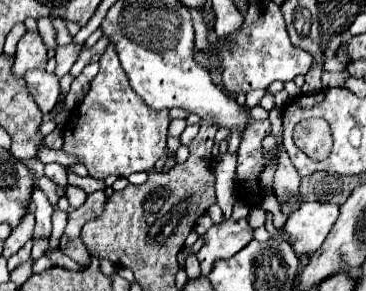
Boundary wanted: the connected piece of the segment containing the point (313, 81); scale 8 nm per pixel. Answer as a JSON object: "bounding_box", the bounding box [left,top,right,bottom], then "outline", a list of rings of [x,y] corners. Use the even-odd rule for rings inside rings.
{"bounding_box":[303,63,323,93],"outline":[[[315,63],[315,67],[305,75],[305,85],[303,85],[303,93],[315,93],[321,91],[323,83],[321,83],[321,65]]]}

